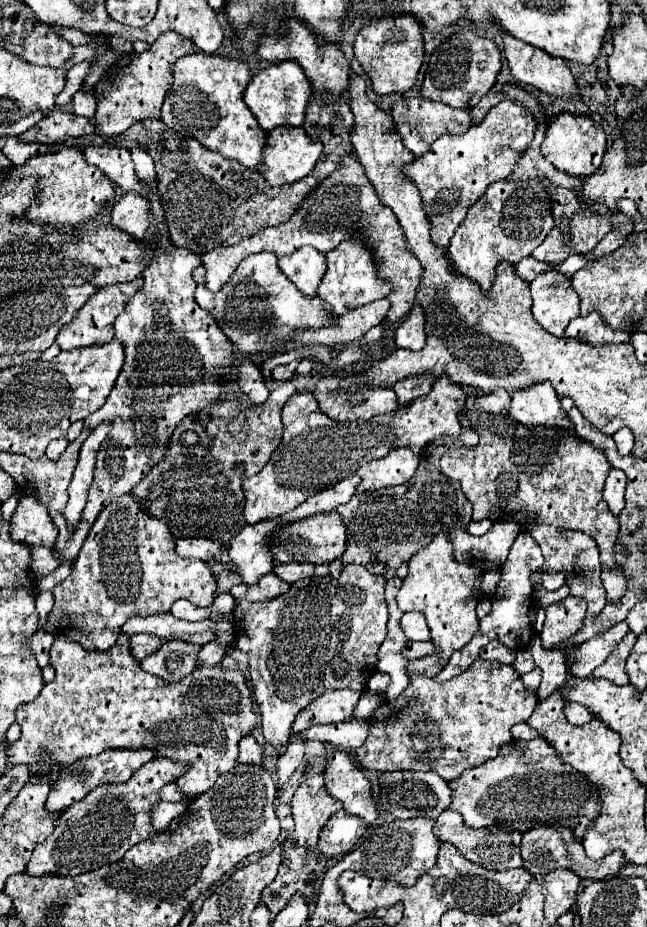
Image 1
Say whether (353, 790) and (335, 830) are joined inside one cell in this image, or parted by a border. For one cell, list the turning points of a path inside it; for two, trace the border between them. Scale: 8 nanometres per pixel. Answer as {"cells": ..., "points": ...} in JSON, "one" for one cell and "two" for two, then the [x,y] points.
{"cells":"two","points":[[343,810],[346,811],[346,813],[361,817],[370,826]]}

